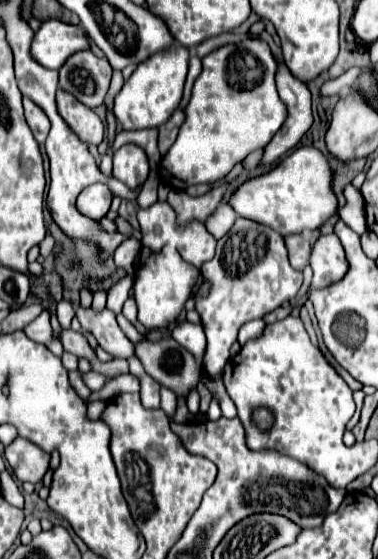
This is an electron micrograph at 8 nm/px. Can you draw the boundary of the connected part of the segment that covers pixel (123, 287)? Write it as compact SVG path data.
M130 275L124 277L124 279L120 279L120 281L108 291L108 309L112 309L114 313L120 313L124 301L128 299L130 287L132 287L132 277L130 277Z

